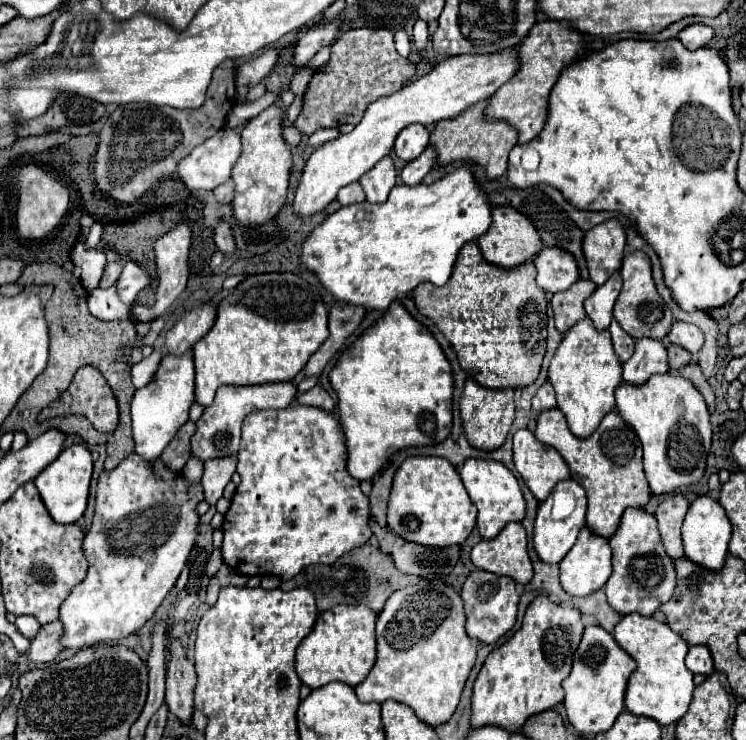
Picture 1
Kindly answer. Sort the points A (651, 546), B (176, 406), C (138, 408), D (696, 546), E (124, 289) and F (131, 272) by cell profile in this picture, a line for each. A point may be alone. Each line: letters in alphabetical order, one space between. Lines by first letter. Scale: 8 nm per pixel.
A
B C
D
E F

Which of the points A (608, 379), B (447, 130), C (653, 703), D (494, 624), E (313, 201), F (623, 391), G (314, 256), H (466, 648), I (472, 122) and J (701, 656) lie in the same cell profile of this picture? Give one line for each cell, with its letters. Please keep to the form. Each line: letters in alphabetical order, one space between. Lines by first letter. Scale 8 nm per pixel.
A
B I
C
D
E
F
G
H
J

